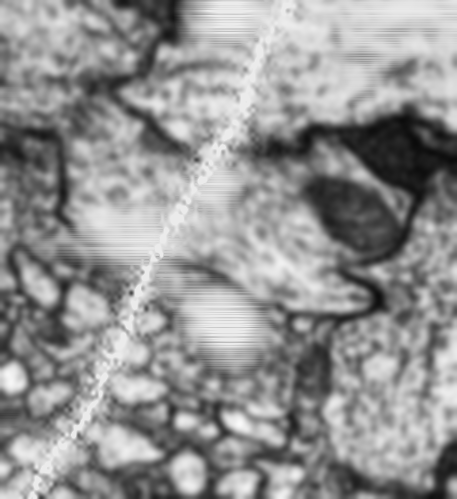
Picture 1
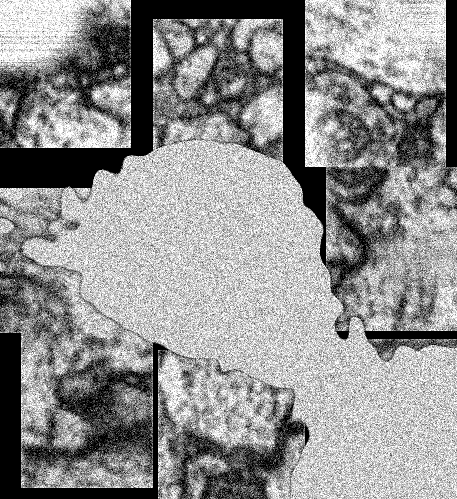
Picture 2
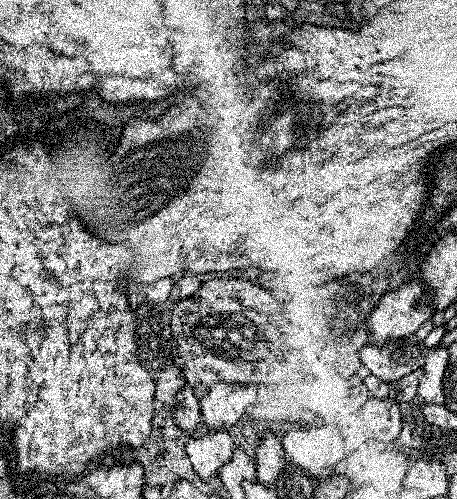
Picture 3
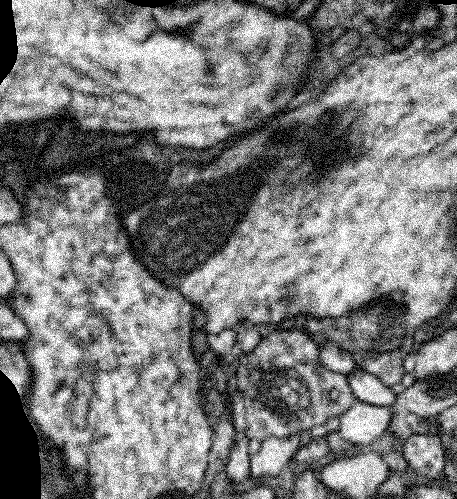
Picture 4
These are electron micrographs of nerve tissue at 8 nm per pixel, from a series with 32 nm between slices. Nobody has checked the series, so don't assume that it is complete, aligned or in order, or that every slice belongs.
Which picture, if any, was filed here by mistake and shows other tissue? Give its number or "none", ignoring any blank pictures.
none

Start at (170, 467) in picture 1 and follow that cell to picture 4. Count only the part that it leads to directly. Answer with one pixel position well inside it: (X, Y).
(308, 494)

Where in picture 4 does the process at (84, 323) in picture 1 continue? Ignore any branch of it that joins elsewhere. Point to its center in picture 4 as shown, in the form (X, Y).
(439, 356)

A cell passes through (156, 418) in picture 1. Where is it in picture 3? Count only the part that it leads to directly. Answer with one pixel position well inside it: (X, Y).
(298, 417)

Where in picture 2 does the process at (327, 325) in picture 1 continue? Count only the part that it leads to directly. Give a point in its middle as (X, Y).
(426, 107)

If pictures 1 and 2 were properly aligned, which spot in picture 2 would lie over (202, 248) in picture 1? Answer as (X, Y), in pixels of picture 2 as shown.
(319, 39)

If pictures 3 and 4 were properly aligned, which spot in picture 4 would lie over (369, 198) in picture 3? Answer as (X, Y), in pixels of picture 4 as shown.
(401, 218)

